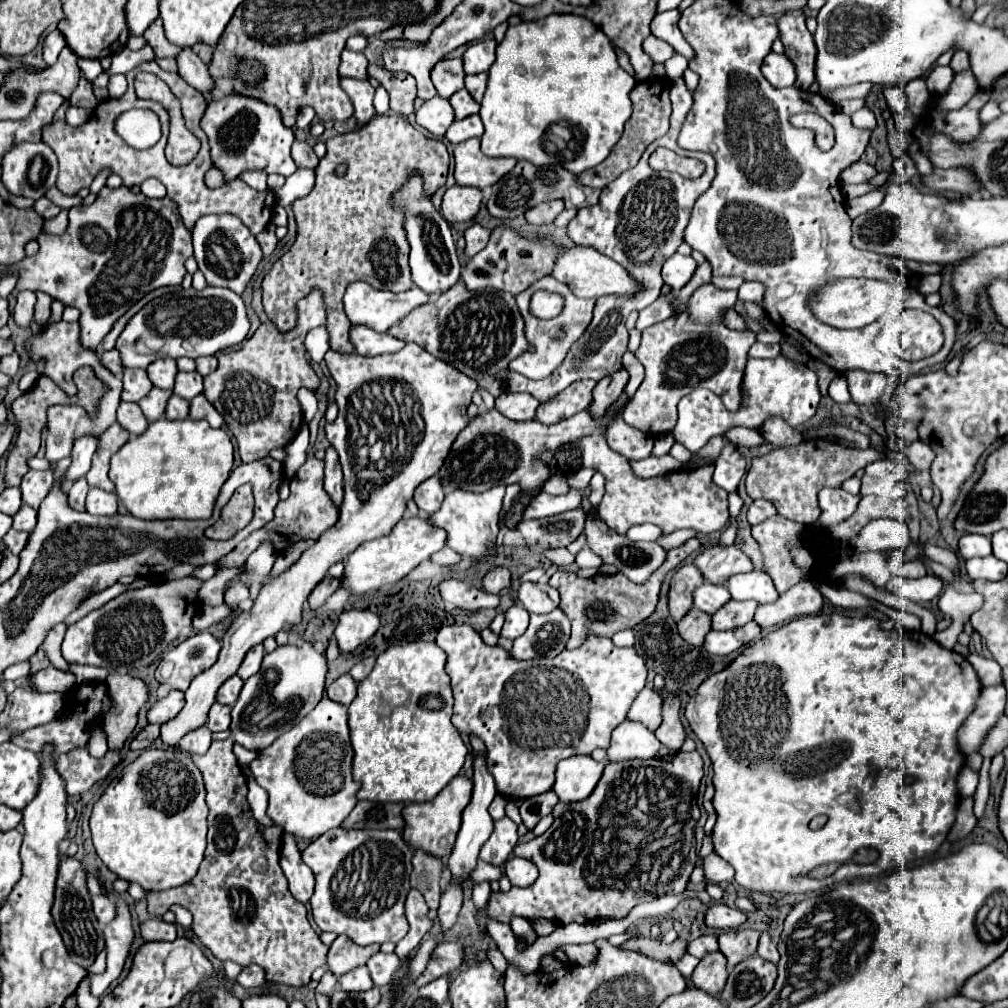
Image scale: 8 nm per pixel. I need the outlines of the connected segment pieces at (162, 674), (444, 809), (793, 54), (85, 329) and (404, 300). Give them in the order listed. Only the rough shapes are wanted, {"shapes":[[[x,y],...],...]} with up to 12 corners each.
{"shapes":[[[207,631],[167,651],[155,677],[185,691],[217,661],[221,643]],[[457,775],[441,795],[403,809],[403,839],[449,857],[473,781]],[[785,11],[779,31],[797,69],[795,87],[815,81],[815,41],[803,11]],[[125,185],[69,211],[9,265],[17,291],[81,311],[97,351],[153,289],[179,285],[191,231]],[[351,283],[343,297],[353,325],[387,331],[427,303],[417,287],[403,293]]]}

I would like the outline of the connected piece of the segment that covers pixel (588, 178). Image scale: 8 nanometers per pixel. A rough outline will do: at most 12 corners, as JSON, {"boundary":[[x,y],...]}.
{"boundary":[[669,77],[631,91],[617,147],[577,183],[603,189],[669,129]]}

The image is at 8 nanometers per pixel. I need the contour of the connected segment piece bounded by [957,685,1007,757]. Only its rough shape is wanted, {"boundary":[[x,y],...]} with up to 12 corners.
{"boundary":[[1003,685],[985,687],[957,733],[959,751],[977,751],[1005,709]]}

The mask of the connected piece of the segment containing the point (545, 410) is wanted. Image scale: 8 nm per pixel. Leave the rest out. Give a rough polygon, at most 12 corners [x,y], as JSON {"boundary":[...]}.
{"boundary":[[577,381],[539,405],[537,421],[559,423],[587,409],[593,381]]}

